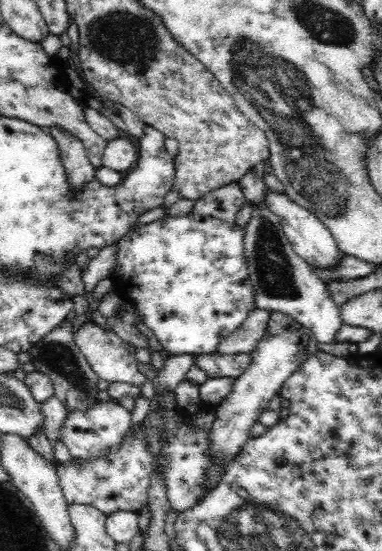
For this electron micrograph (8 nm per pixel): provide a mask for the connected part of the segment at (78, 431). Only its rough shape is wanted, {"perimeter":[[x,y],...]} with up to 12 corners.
{"perimeter":[[110,398],[72,408],[59,441],[72,458],[120,444],[133,411]]}

